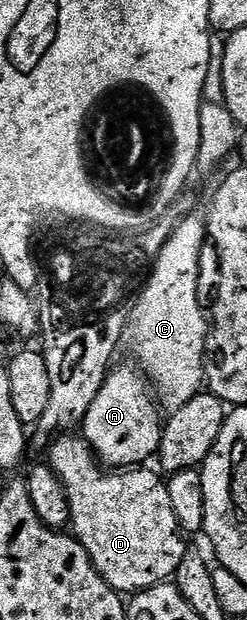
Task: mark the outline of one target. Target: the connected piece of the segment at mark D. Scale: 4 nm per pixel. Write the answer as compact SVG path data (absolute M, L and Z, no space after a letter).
M67 433L54 440L48 452L48 465L60 477L70 506L69 526L78 544L88 553L92 565L104 577L110 588L119 593L147 591L158 583L173 580L180 569L180 561L188 553L184 532L176 521L172 497L168 497L167 480L157 470L122 469L111 473L98 462L94 450L81 434Z

